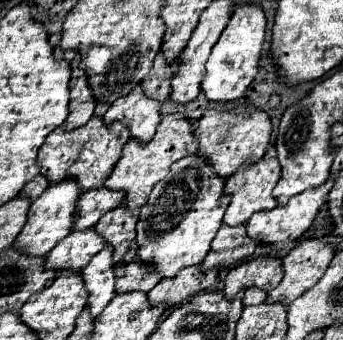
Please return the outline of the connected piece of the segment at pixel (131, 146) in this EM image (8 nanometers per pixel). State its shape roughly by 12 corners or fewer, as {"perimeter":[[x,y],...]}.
{"perimeter":[[163,116],[147,146],[125,144],[105,186],[147,202],[171,164],[197,152],[189,120]]}

